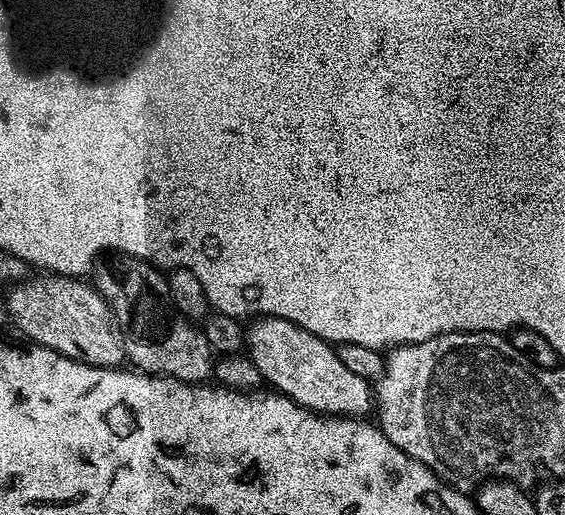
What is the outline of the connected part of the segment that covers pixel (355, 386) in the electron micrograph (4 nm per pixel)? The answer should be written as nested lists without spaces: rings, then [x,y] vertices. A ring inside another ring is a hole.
[[[258,316],[253,319],[254,322],[245,327],[244,330],[244,350],[252,360],[252,364],[256,364],[256,368],[260,368],[260,376],[263,383],[271,382],[273,389],[279,394],[293,400],[296,404],[300,404],[309,410],[315,410],[317,414],[329,414],[331,416],[345,416],[347,418],[362,418],[369,415],[372,410],[372,386],[369,381],[360,376],[356,376],[356,372],[352,372],[340,360],[337,349],[331,343],[324,341],[320,336],[316,336],[312,332],[308,332],[304,328],[300,328],[296,324],[292,324],[283,318],[268,318]]]

